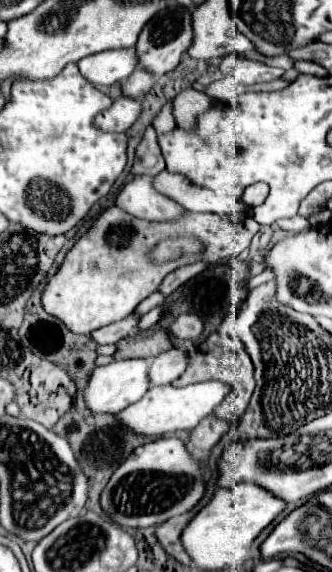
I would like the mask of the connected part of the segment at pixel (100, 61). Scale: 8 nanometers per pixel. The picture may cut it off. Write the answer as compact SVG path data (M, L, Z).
M119 48L91 54L79 62L81 74L97 86L111 86L127 80L135 66L135 48Z

